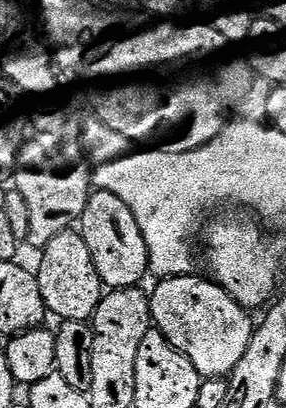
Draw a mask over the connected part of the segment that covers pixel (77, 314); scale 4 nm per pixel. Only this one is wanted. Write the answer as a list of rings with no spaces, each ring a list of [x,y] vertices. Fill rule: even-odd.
[[[68,230],[57,234],[49,246],[41,249],[40,256],[43,257],[39,260],[37,275],[48,313],[52,317],[59,316],[60,321],[90,321],[104,298],[105,285],[101,274],[97,274],[97,266],[93,266],[93,254],[89,254],[89,246],[85,246],[82,231]]]

